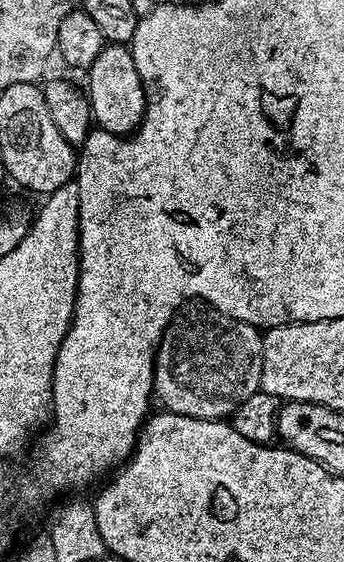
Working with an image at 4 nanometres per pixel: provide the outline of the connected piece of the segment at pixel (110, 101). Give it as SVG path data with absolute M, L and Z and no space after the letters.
M108 43L102 53L94 57L86 69L86 75L86 94L95 126L115 135L131 136L144 119L144 86L138 77L131 50L122 43Z

